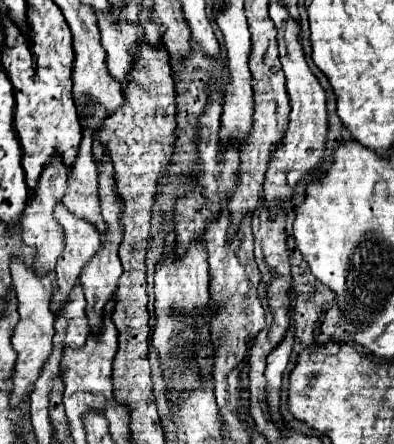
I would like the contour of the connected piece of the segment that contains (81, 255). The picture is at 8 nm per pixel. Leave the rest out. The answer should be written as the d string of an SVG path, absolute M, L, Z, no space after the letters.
M63 203L55 205L53 215L63 229L63 241L65 241L65 249L57 259L57 267L55 267L57 291L51 297L53 311L57 313L59 307L65 303L65 299L69 297L73 283L79 279L81 267L89 261L91 255L97 253L101 245L101 235L93 223L71 215Z

